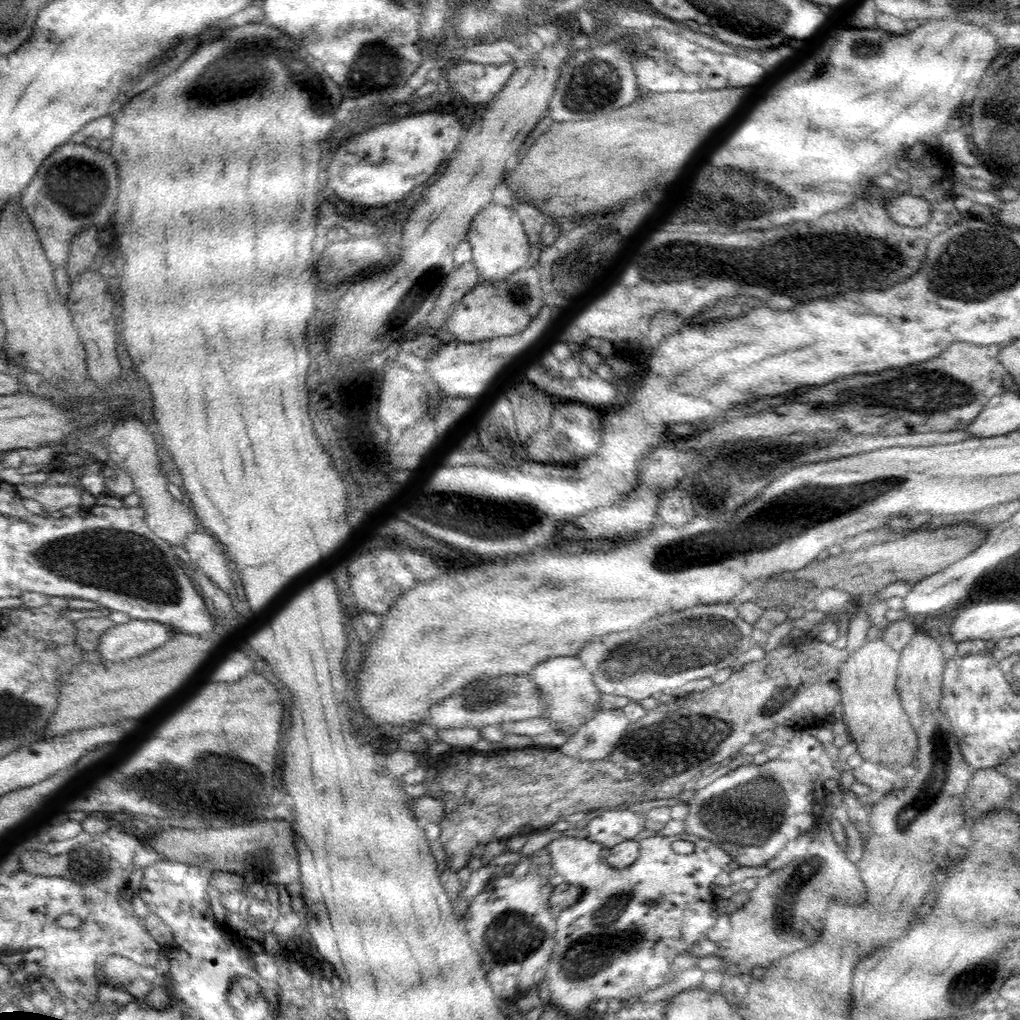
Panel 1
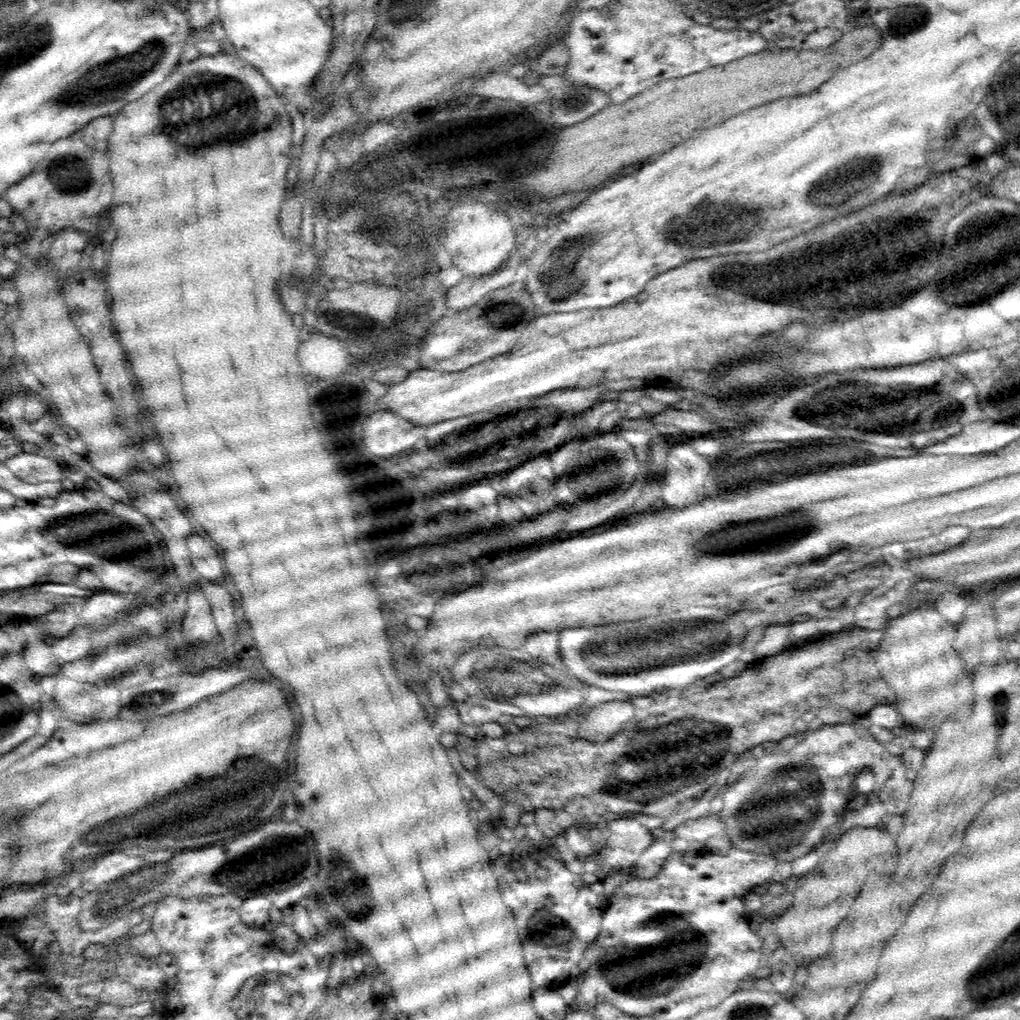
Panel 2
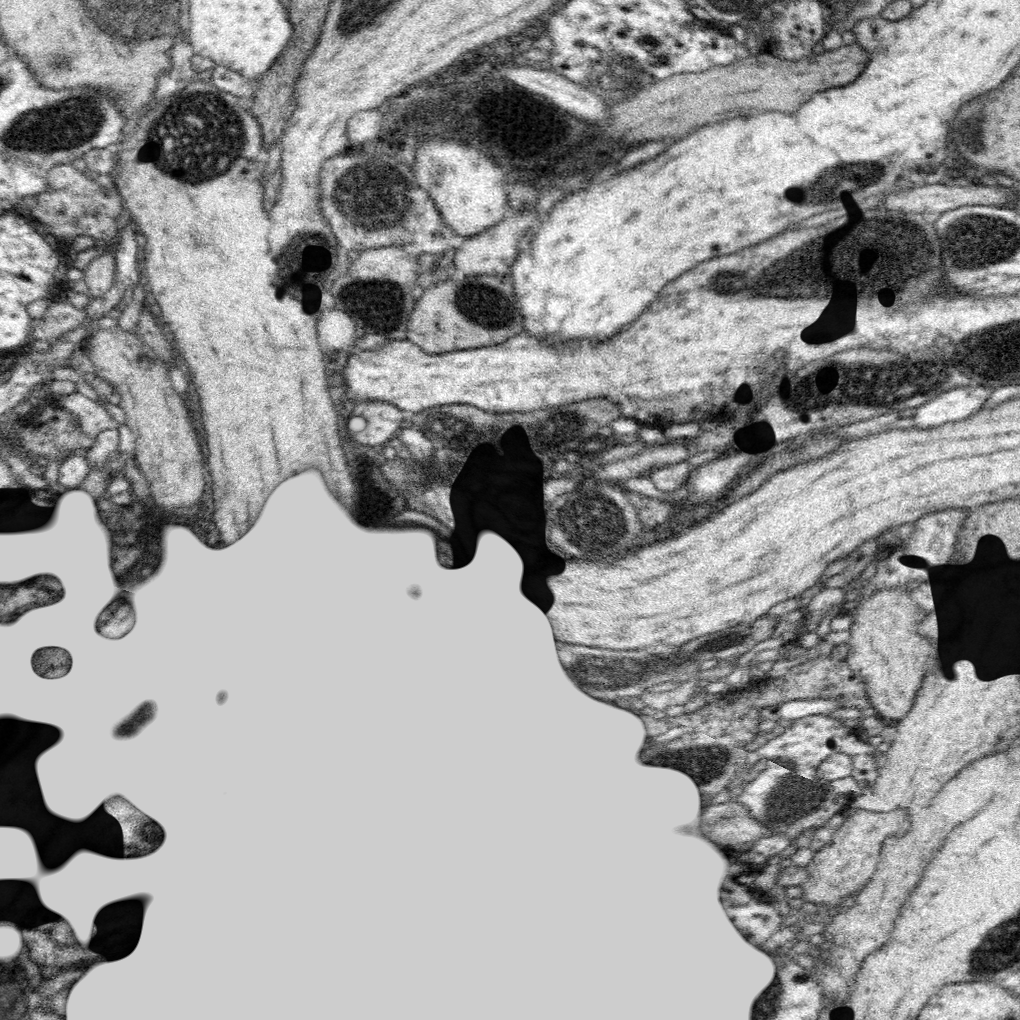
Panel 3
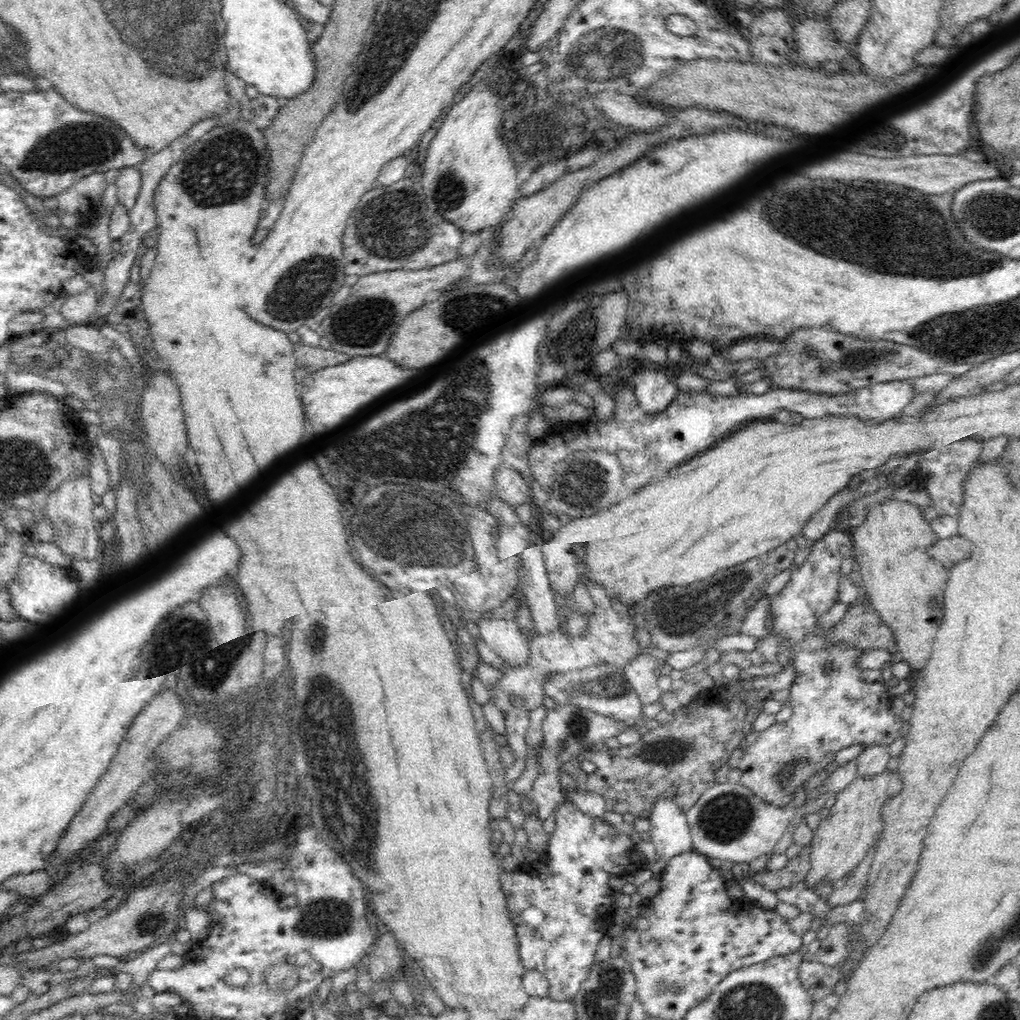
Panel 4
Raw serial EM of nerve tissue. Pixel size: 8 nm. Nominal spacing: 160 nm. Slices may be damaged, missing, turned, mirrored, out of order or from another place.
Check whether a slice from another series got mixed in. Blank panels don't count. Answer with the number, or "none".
none

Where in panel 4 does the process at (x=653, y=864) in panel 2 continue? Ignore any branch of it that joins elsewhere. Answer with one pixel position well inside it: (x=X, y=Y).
(x=668, y=829)

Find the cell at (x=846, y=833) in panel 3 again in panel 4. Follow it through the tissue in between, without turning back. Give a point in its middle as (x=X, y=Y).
(x=855, y=822)

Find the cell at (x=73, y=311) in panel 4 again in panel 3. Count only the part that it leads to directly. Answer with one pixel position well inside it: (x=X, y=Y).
(x=100, y=277)

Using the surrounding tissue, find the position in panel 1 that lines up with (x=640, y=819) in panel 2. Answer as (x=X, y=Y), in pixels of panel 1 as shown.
(x=625, y=806)

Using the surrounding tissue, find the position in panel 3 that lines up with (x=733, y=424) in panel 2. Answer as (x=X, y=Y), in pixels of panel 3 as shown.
(x=725, y=443)

